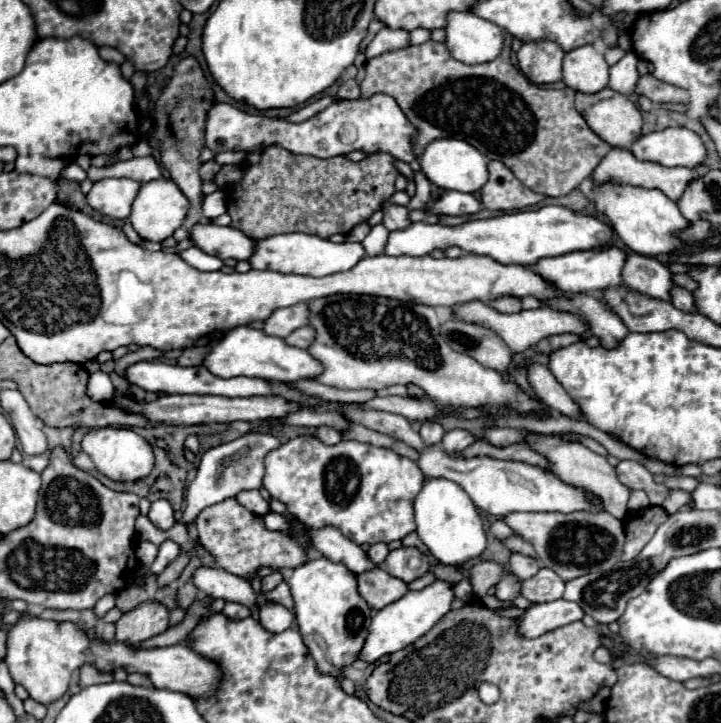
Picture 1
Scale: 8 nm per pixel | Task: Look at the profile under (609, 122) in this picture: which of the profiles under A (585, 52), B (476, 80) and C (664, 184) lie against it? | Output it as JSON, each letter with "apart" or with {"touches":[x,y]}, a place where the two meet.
{"A":{"touches":[590,93]},"B":{"touches":[587,123]},"C":{"touches":[621,147]}}

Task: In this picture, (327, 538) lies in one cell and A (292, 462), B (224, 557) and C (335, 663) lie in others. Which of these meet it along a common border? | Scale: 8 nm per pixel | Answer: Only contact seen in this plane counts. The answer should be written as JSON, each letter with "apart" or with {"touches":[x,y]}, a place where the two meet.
{"A":{"touches":[325,526]},"B":{"touches":[291,536]},"C":{"touches":[337,562]}}

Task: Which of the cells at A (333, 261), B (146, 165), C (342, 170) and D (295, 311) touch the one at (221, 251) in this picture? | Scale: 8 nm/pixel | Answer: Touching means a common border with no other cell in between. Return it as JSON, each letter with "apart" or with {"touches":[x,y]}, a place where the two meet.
{"A":{"touches":[252,251]},"B":"apart","C":{"touches":[242,232]},"D":"apart"}

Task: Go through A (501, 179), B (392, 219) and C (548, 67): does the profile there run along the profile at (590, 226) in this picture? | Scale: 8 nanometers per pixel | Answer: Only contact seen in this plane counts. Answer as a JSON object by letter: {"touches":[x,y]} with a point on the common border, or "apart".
{"A":{"touches":[520,210]},"B":{"touches":[403,228]},"C":"apart"}

